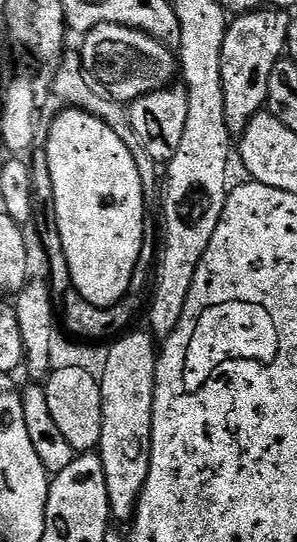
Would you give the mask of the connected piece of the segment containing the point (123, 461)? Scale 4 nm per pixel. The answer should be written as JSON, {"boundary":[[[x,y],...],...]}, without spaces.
{"boundary":[[[125,333],[109,345],[105,375],[99,381],[102,398],[102,436],[98,453],[106,472],[106,492],[112,518],[127,523],[135,515],[150,472],[152,413],[158,342],[151,333]]]}

